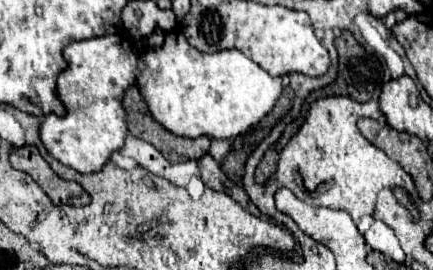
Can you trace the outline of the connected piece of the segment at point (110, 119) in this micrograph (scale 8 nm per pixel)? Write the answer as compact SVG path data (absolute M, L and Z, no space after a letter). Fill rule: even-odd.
M109 34L67 44L63 58L67 68L57 78L57 96L65 104L67 114L63 118L45 116L39 136L55 160L81 174L93 174L101 170L109 156L123 146L127 126L121 98L137 80L137 56L129 38L123 36L121 42L119 34Z

